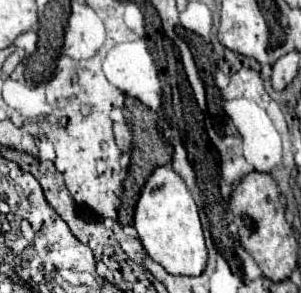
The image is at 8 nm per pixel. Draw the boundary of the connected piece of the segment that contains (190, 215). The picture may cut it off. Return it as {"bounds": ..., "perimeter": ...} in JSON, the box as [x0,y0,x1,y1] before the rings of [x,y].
{"bounds":[134,165,208,275],"perimeter":[[[170,165],[154,169],[150,179],[146,181],[140,199],[136,203],[134,227],[138,237],[146,249],[146,253],[160,263],[170,275],[202,275],[208,263],[208,249],[204,243],[204,231],[198,217],[198,207],[182,181]]]}

